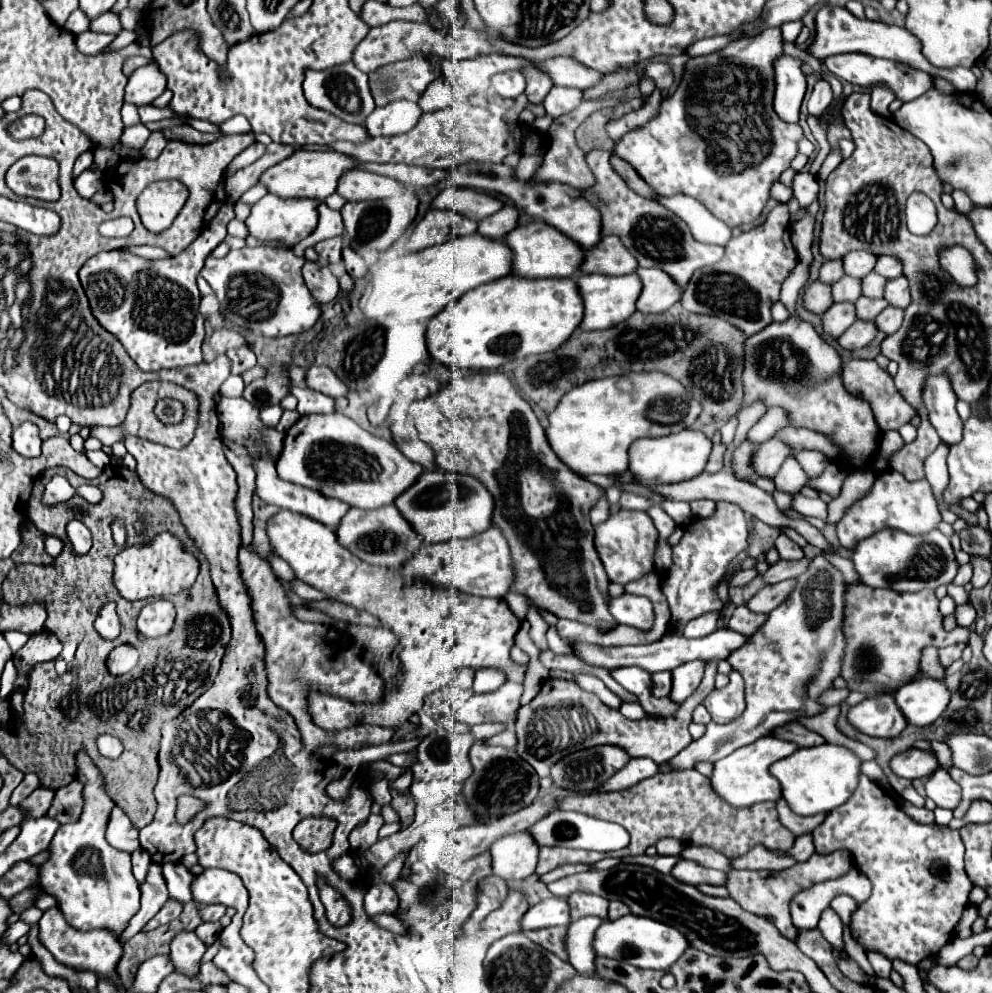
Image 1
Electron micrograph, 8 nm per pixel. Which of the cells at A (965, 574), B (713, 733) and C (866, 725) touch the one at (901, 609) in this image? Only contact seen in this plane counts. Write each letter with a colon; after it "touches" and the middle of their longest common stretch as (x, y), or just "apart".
A: apart
B: touches (843, 631)
C: touches (880, 693)

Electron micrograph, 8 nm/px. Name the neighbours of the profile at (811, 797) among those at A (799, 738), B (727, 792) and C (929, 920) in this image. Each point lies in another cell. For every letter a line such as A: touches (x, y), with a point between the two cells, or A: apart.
A: touches (812, 746)
B: touches (775, 776)
C: touches (848, 798)

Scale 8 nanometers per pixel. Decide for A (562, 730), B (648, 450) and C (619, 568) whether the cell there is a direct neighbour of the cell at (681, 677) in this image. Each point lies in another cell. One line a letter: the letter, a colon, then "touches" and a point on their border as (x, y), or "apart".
A: touches (697, 685)
B: apart
C: apart

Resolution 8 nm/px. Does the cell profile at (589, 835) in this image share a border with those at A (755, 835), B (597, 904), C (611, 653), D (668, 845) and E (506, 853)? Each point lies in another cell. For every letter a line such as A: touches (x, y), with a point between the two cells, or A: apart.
A: touches (595, 818)
B: apart
C: apart
D: apart
E: touches (533, 838)

